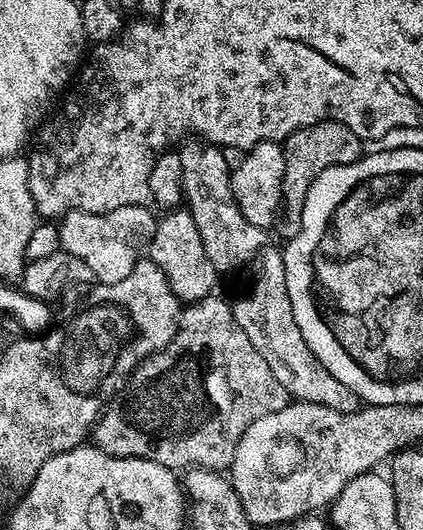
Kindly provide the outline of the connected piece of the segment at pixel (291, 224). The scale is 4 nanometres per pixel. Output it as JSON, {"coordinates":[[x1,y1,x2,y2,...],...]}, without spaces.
{"coordinates":[[327,119,309,127,298,128,293,135,283,140,282,146,286,169,282,181,280,213,274,224,274,231,281,235,281,240,287,241,302,229,302,209,306,205,306,193,310,193,310,185,316,180,318,173,358,161,362,157,362,140,346,125]]}

